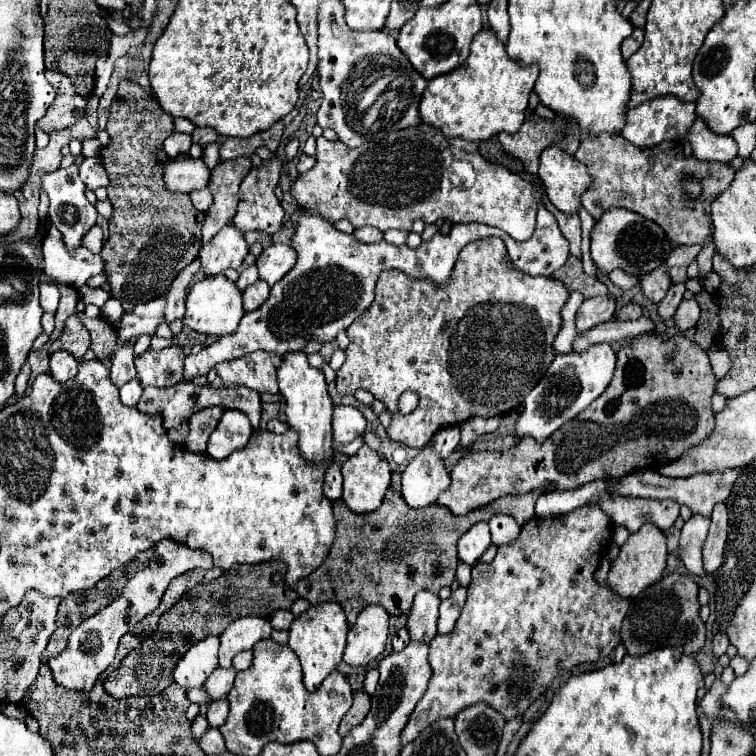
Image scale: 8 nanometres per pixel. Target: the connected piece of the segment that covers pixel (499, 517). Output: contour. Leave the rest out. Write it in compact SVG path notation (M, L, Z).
M495 514L489 520L489 526L491 526L491 541L498 547L513 542L521 530L521 526L509 514Z

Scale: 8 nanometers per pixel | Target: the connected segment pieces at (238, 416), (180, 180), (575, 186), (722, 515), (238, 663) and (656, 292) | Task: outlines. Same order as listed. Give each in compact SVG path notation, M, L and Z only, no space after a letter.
M225 410L219 420L219 426L209 438L207 454L211 454L213 458L227 458L231 452L245 448L251 432L253 428L245 414L237 410Z
M189 156L165 162L163 168L165 188L177 194L189 194L193 190L205 188L209 182L209 170L203 160L193 160Z
M551 146L541 154L539 178L547 186L547 196L563 214L577 214L581 194L591 188L591 176L575 156Z
M725 502L717 504L713 514L715 514L715 520L711 518L709 536L703 546L703 568L707 574L715 572L723 562L723 550L725 550L725 542L727 542L727 526L729 526Z
M247 650L247 652L239 652L235 658L233 658L233 668L239 672L239 670L247 670L247 666L251 666L251 660L253 660L253 650Z
M659 266L659 270L641 276L641 290L653 302L659 302L667 294L669 286L671 286L671 276L665 270L665 266Z

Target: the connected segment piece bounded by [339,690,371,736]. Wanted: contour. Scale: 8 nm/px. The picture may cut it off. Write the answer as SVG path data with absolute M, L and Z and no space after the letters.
M357 690L353 694L353 706L351 710L343 716L343 722L339 724L339 734L345 736L349 734L357 724L361 724L369 712L369 706L371 706L371 700L369 700L369 694L365 690Z

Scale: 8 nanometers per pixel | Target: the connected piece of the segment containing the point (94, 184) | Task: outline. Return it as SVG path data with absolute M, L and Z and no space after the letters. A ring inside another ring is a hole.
M99 156L85 158L83 164L79 166L79 172L81 172L83 184L85 184L87 188L91 188L91 190L109 184L109 178L107 178L107 174L105 174L105 168L103 168Z

